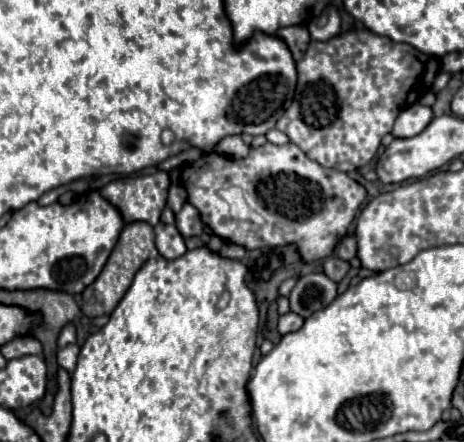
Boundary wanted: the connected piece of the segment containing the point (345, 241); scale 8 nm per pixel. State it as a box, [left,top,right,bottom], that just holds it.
[338,236,356,260]

